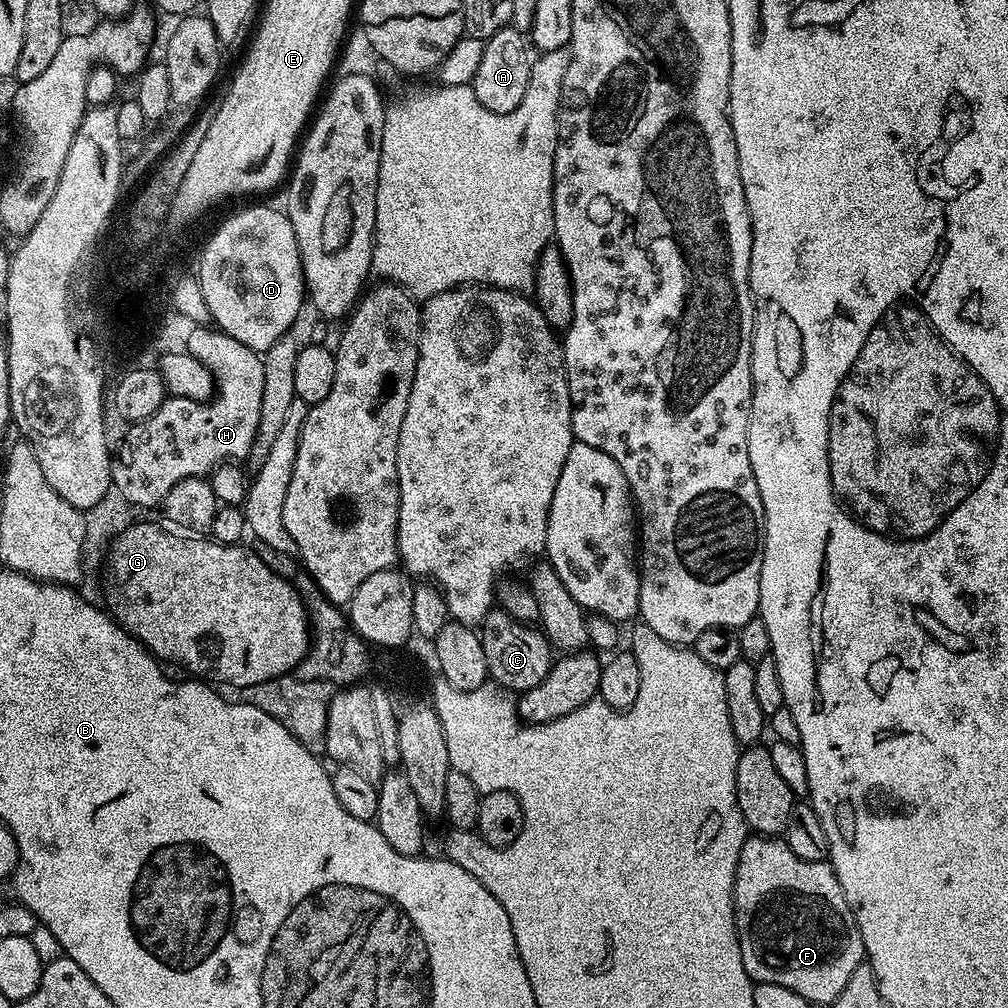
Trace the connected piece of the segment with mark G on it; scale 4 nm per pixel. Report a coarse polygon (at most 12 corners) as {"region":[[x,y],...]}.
{"region":[[133,522],[108,615],[241,690],[309,649],[293,581],[251,547]]}

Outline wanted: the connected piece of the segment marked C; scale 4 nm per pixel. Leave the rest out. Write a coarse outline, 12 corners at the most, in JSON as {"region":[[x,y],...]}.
{"region":[[493,610],[479,637],[489,677],[512,694],[550,674],[539,627]]}

